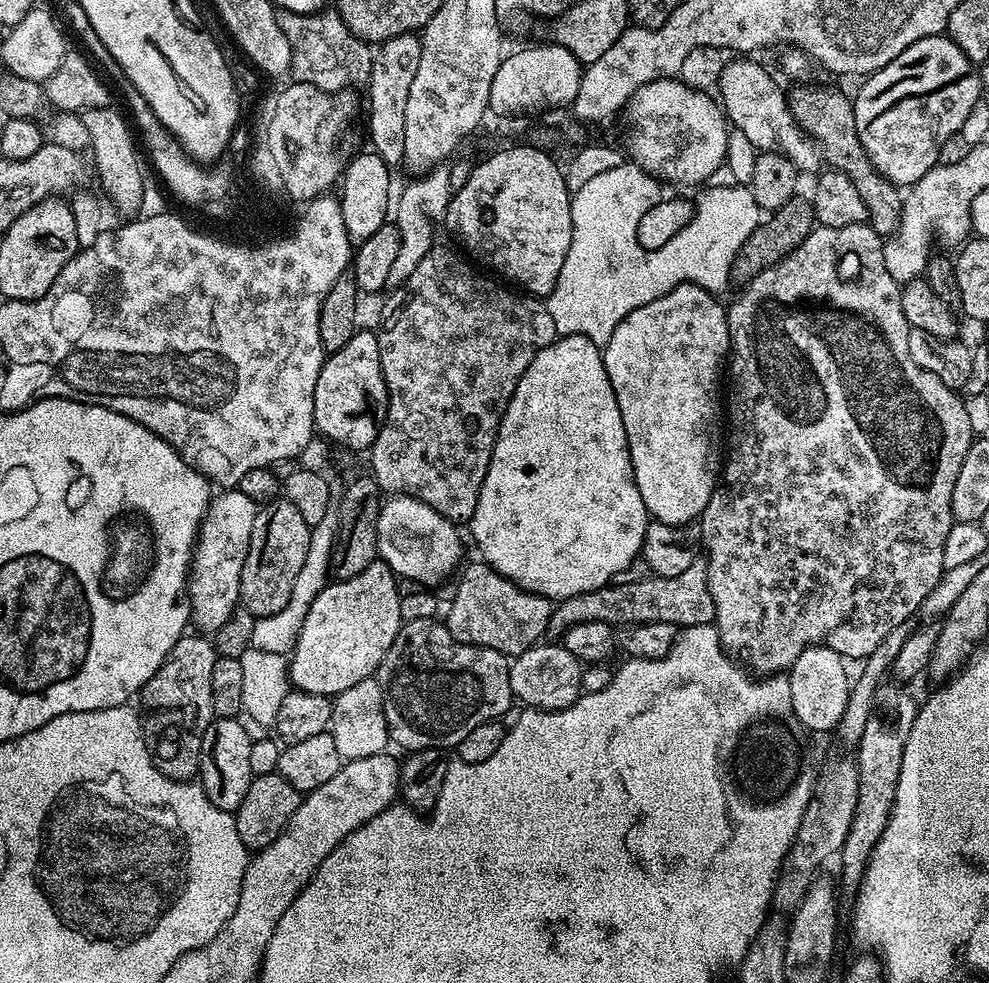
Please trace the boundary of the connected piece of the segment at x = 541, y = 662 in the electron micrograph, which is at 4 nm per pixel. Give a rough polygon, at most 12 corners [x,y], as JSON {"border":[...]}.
{"border":[[563,643],[511,657],[521,705],[553,712],[579,696],[582,661]]}

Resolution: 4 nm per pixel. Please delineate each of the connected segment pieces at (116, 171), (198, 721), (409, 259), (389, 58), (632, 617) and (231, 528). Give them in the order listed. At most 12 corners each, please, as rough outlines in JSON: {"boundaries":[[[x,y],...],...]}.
{"boundaries":[[[115,107],[81,112],[103,188],[122,210],[144,196],[136,143]],[[185,634],[141,686],[148,710],[212,723],[216,649]],[[449,167],[405,186],[394,206],[398,255],[387,287],[399,288],[434,246],[453,193]],[[410,32],[375,49],[366,83],[371,151],[404,159],[406,98],[421,58]],[[707,559],[572,597],[576,620],[712,624]],[[211,497],[186,589],[215,634],[240,604],[258,504]]]}

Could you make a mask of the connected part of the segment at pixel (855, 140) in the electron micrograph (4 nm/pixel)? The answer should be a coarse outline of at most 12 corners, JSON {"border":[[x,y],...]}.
{"border":[[787,93],[829,169],[847,175],[881,238],[900,227],[904,201],[858,138],[853,97]]}

